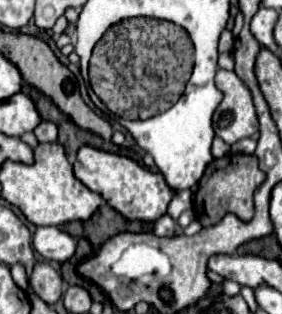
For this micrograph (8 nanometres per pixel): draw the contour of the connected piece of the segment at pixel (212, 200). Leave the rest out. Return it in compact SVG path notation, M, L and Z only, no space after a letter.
M228 153L220 159L214 159L208 163L200 183L198 191L194 195L194 213L202 227L218 223L228 211L238 215L242 221L250 221L254 215L254 191L264 183L266 175L258 167L258 159L254 155L242 155L242 153Z

